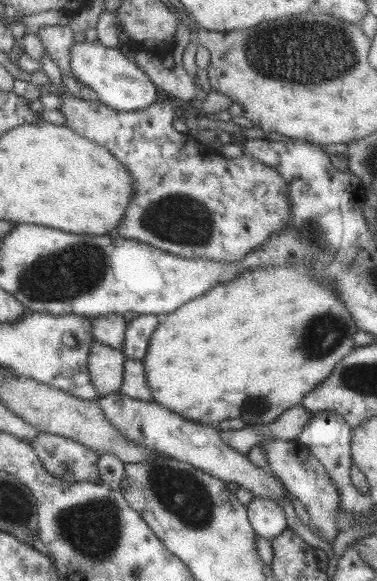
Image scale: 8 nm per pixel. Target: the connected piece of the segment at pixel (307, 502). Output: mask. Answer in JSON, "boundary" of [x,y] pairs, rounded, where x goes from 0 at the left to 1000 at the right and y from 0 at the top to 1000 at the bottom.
{"boundary":[[[708,754],[692,757],[684,768],[700,776],[703,797],[724,818],[753,835],[764,849],[785,855],[828,893],[828,905],[846,914],[851,929],[883,931],[902,910],[889,902],[886,883],[899,874],[902,845],[867,818],[862,806],[836,790],[817,773],[793,773],[788,756]]]}

